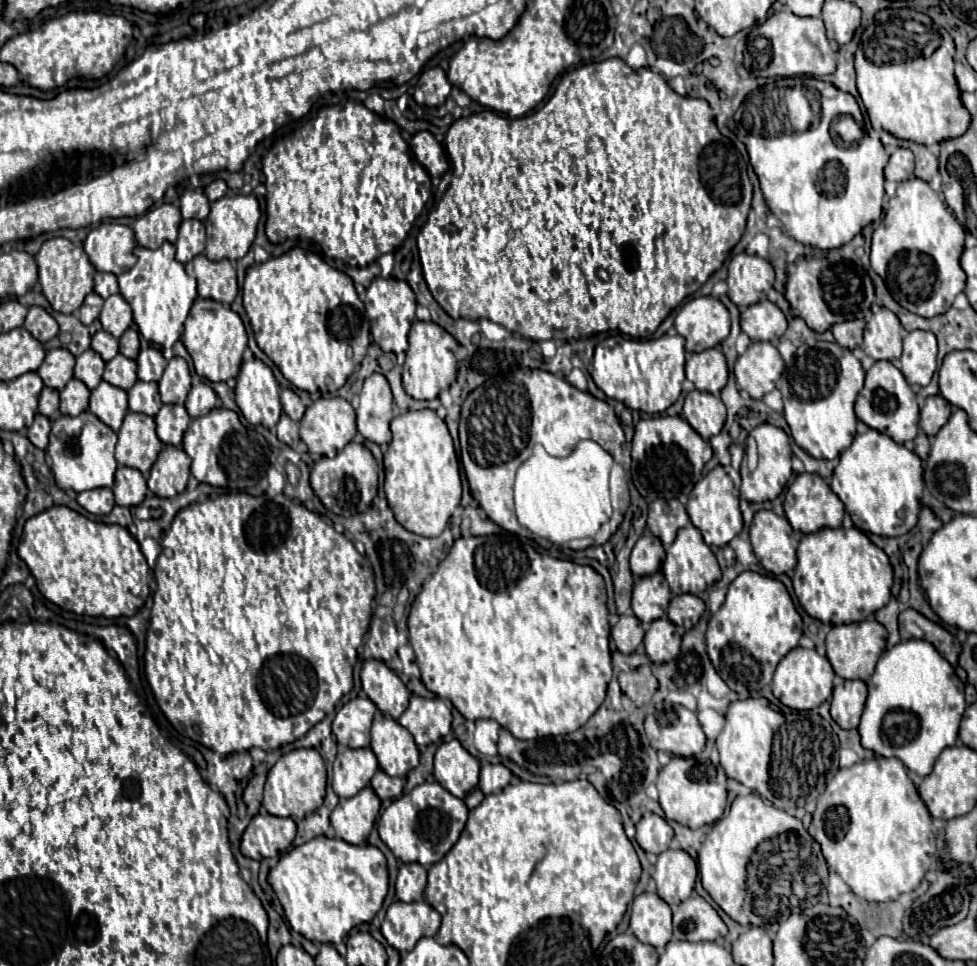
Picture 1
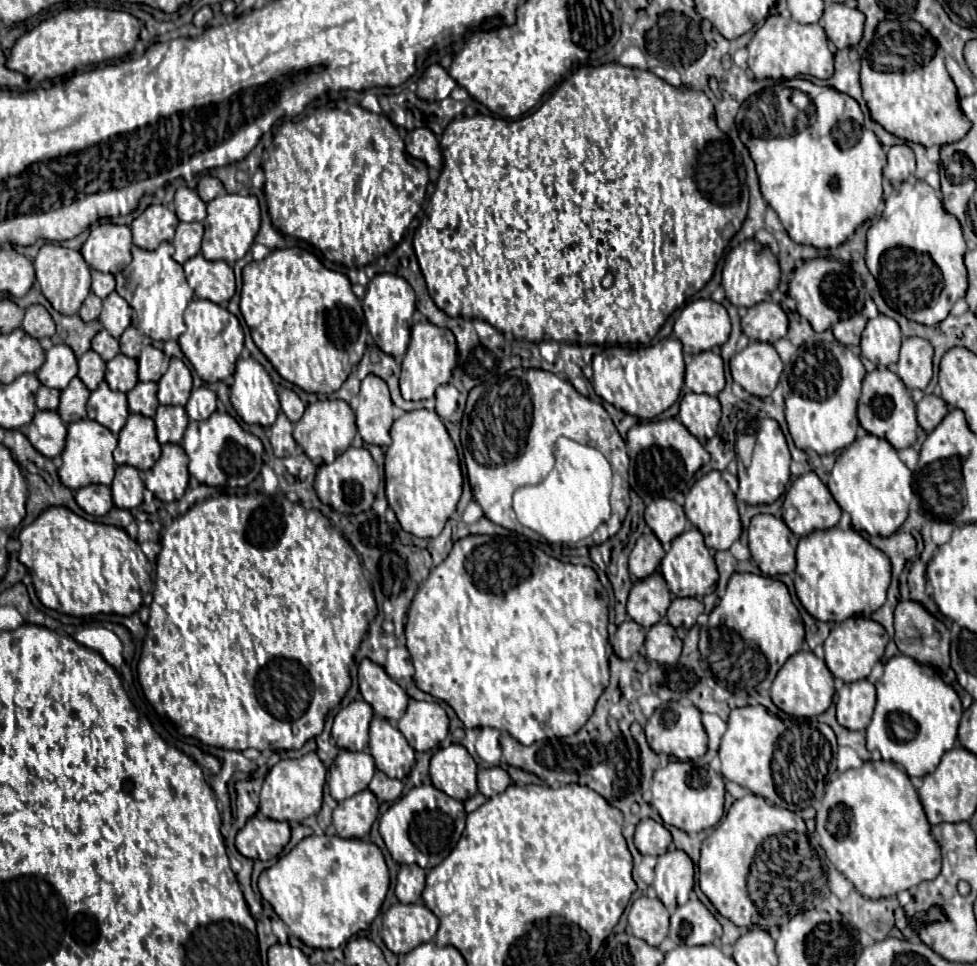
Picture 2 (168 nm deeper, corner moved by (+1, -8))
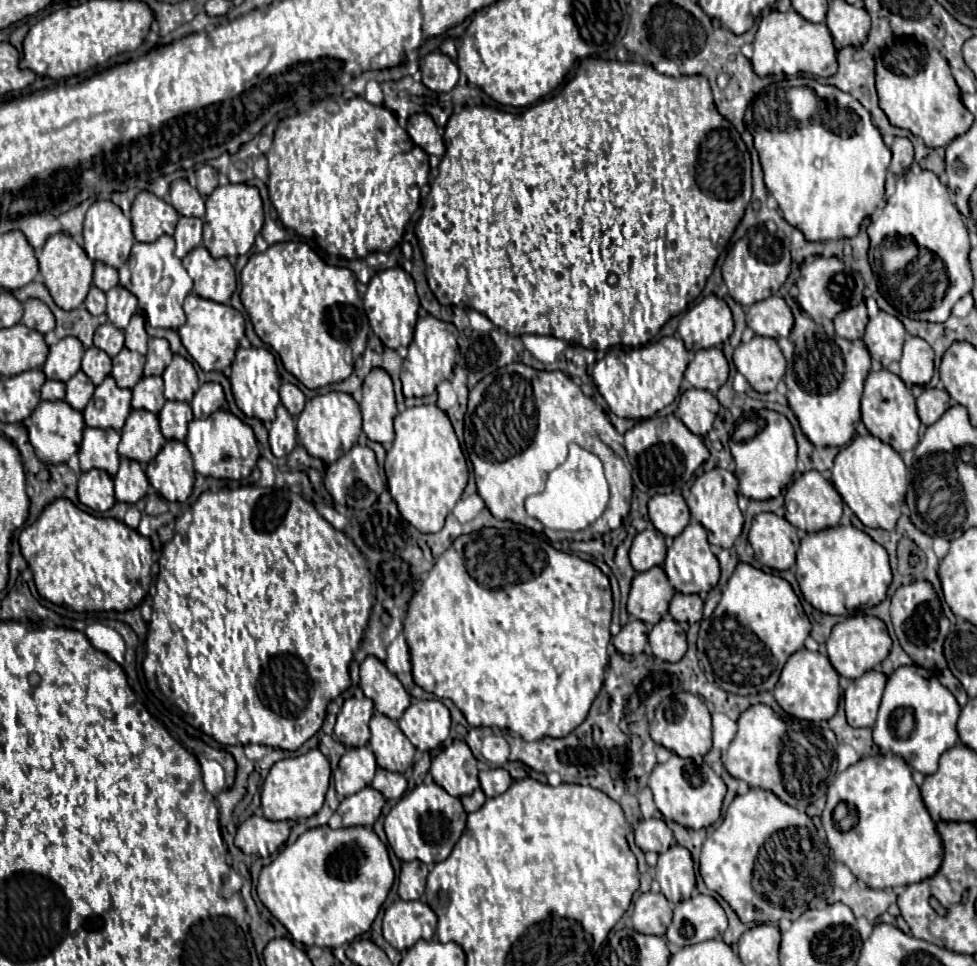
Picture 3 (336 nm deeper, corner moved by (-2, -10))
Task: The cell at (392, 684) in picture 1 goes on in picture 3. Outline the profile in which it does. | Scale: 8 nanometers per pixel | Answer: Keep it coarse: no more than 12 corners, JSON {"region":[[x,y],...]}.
{"region":[[376,657],[360,663],[374,709],[398,721],[410,705],[402,683]]}

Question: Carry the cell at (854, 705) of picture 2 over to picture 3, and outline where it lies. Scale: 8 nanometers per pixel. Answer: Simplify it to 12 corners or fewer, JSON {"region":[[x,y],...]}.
{"region":[[868,671],[844,691],[852,727],[876,723],[886,675]]}

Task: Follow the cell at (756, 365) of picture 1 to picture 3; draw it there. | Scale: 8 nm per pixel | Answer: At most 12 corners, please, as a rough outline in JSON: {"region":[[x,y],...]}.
{"region":[[754,337],[734,351],[734,365],[758,393],[786,372],[774,339]]}

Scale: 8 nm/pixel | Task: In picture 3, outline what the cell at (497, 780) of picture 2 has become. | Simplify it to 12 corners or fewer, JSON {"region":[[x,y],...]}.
{"region":[[504,769],[480,771],[486,797],[502,795],[512,777]]}

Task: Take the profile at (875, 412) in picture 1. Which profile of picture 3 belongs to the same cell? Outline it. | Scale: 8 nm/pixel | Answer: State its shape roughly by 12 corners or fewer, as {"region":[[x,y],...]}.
{"region":[[888,369],[864,381],[862,421],[898,453],[920,441],[916,401]]}

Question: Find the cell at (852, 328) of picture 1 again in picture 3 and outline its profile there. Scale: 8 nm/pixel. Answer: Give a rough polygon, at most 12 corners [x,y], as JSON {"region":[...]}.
{"region":[[866,305],[836,315],[834,329],[848,341],[862,339]]}

